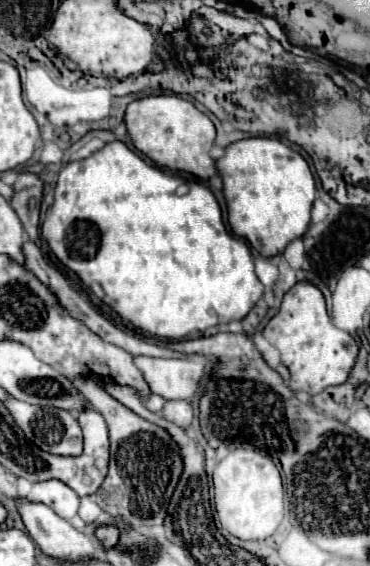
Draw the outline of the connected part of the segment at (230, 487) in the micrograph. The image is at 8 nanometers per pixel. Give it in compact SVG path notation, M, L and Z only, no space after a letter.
M235 449L231 451L213 471L213 489L215 489L215 509L221 521L221 527L233 537L243 541L267 539L273 535L283 521L285 503L283 503L283 485L281 475L269 455L261 455L253 449Z

